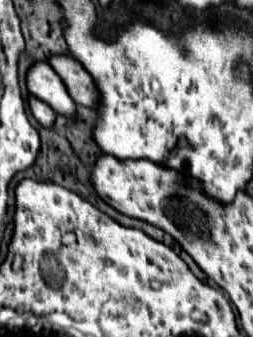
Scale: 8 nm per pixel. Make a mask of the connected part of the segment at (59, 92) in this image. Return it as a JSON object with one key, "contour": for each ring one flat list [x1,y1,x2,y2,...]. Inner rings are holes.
{"contour":[[38,62,28,72,28,90,42,102,50,104,58,114,64,116,76,116,76,102,68,96,68,90,64,90,64,82,56,72,52,72,52,66,46,62]]}

